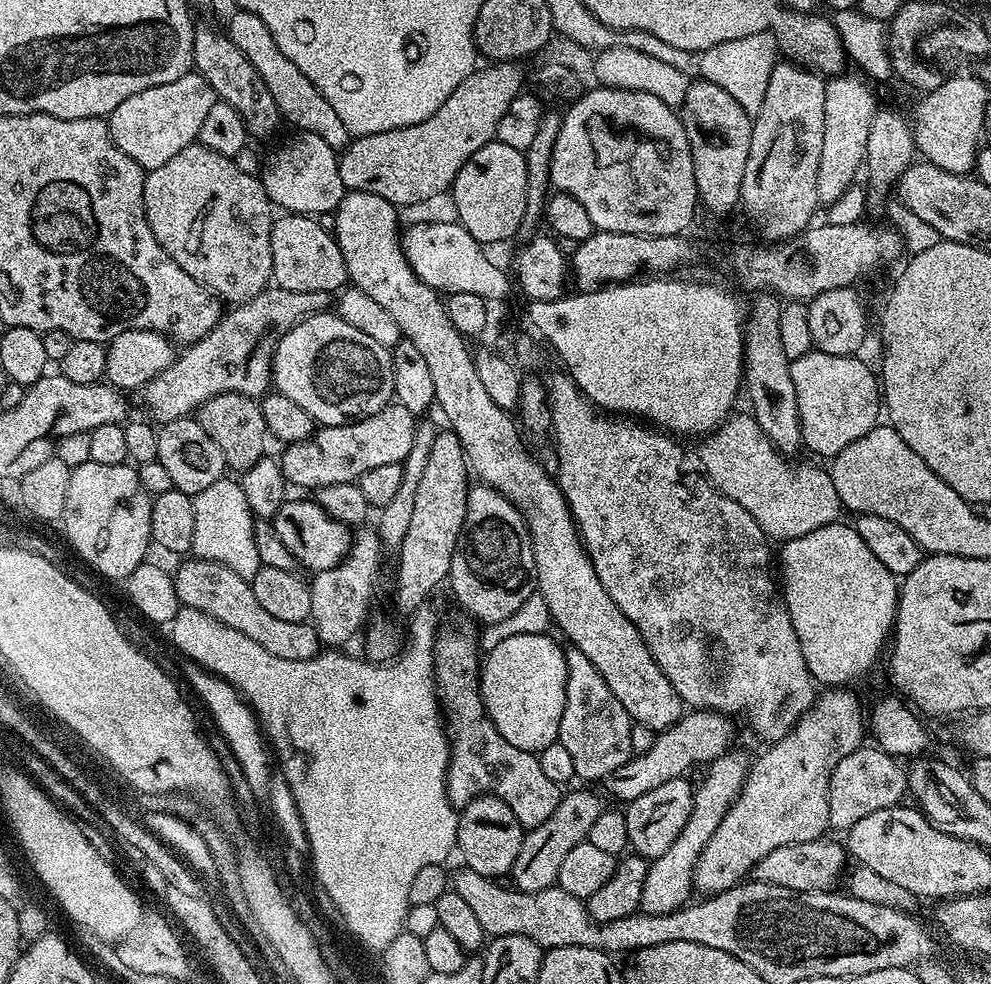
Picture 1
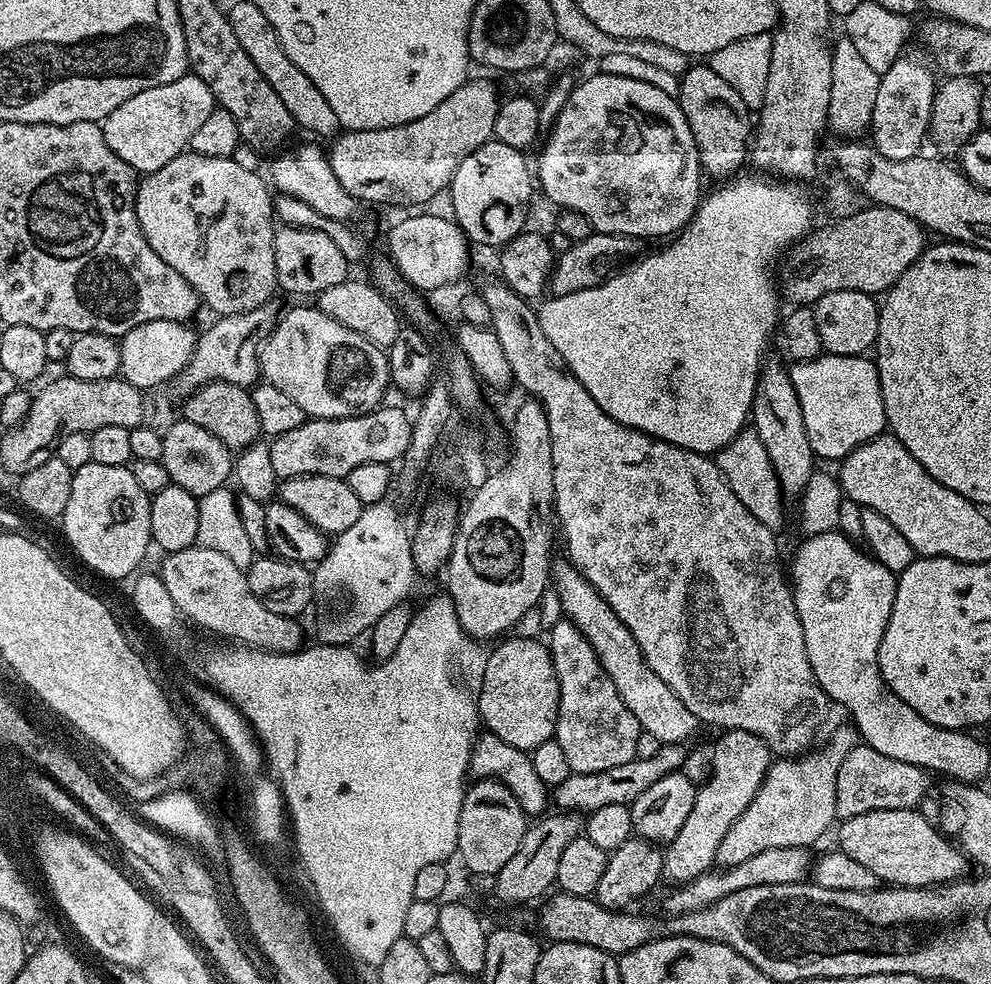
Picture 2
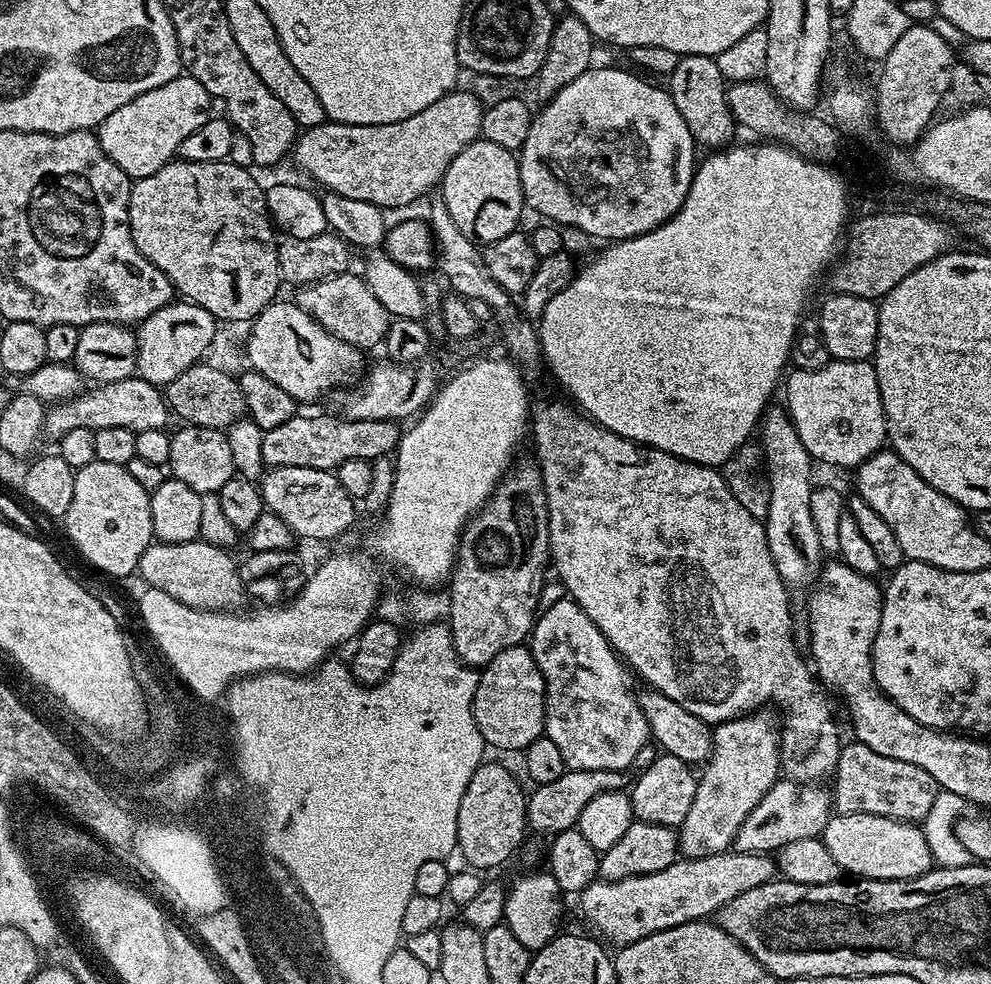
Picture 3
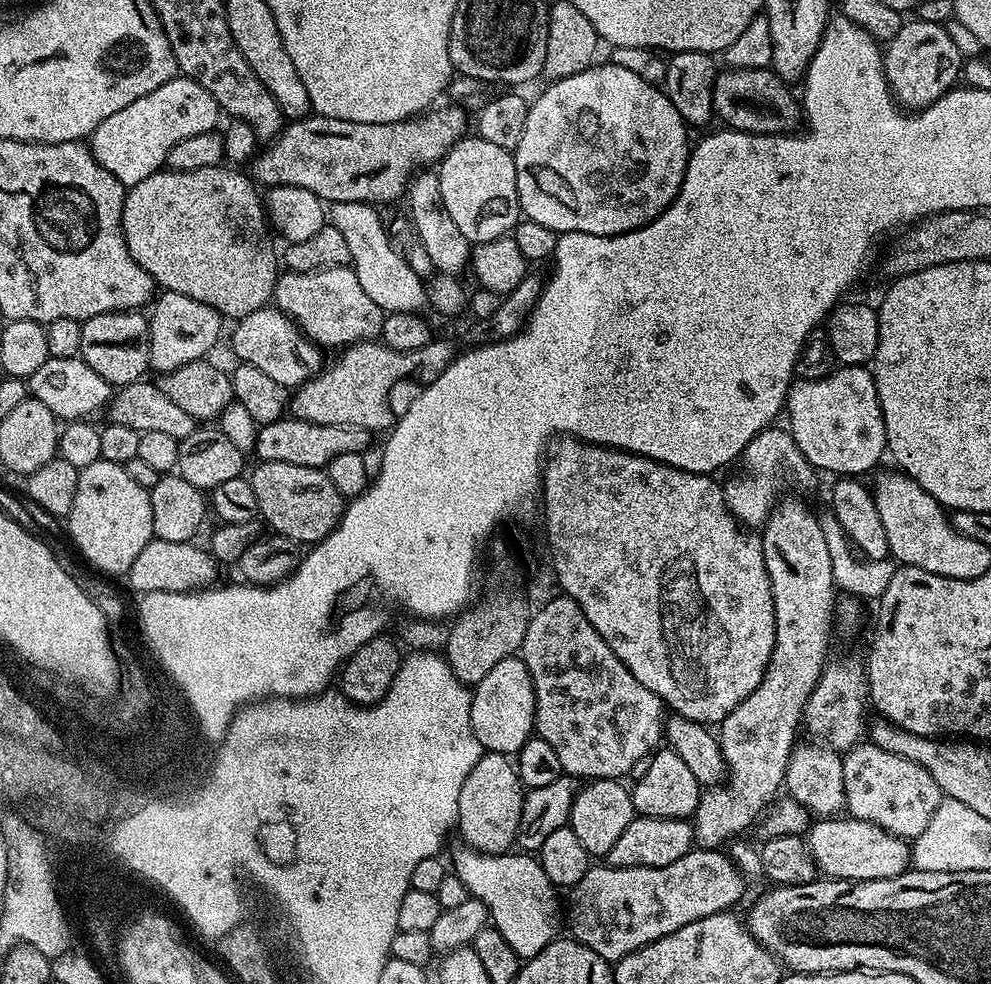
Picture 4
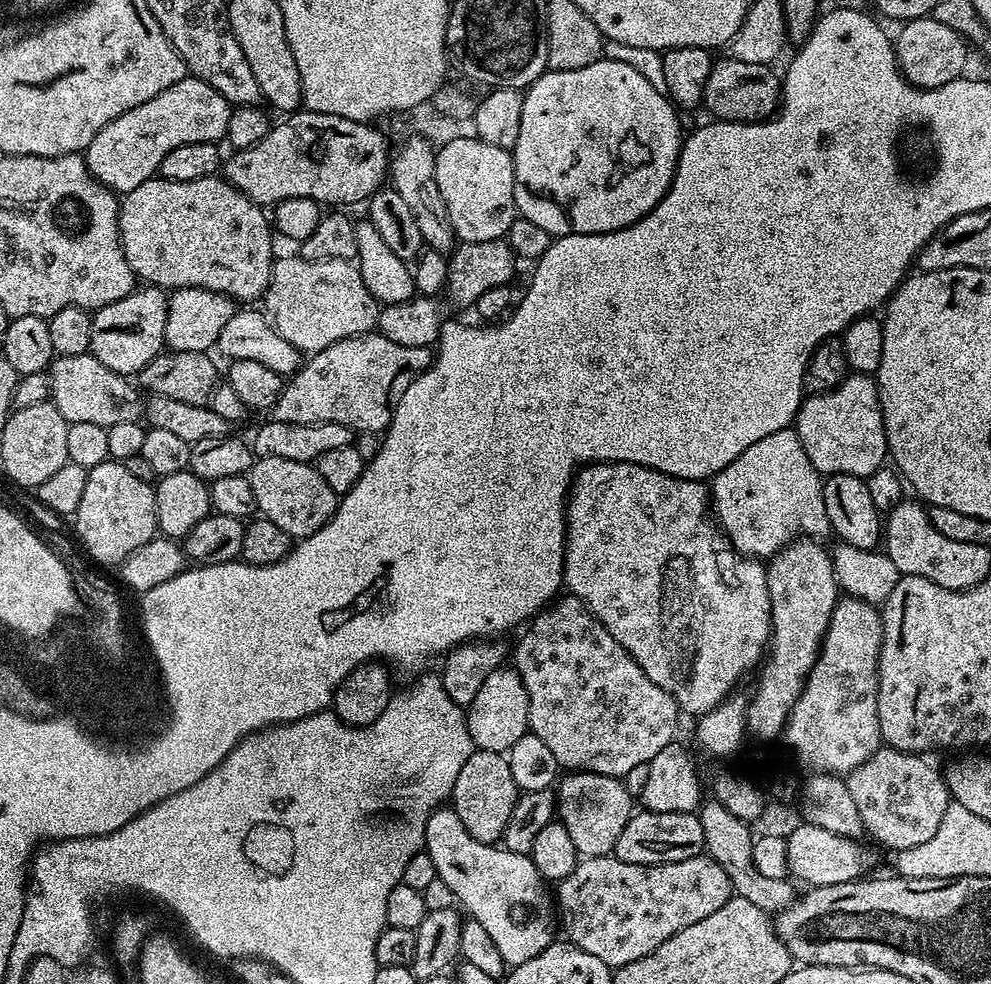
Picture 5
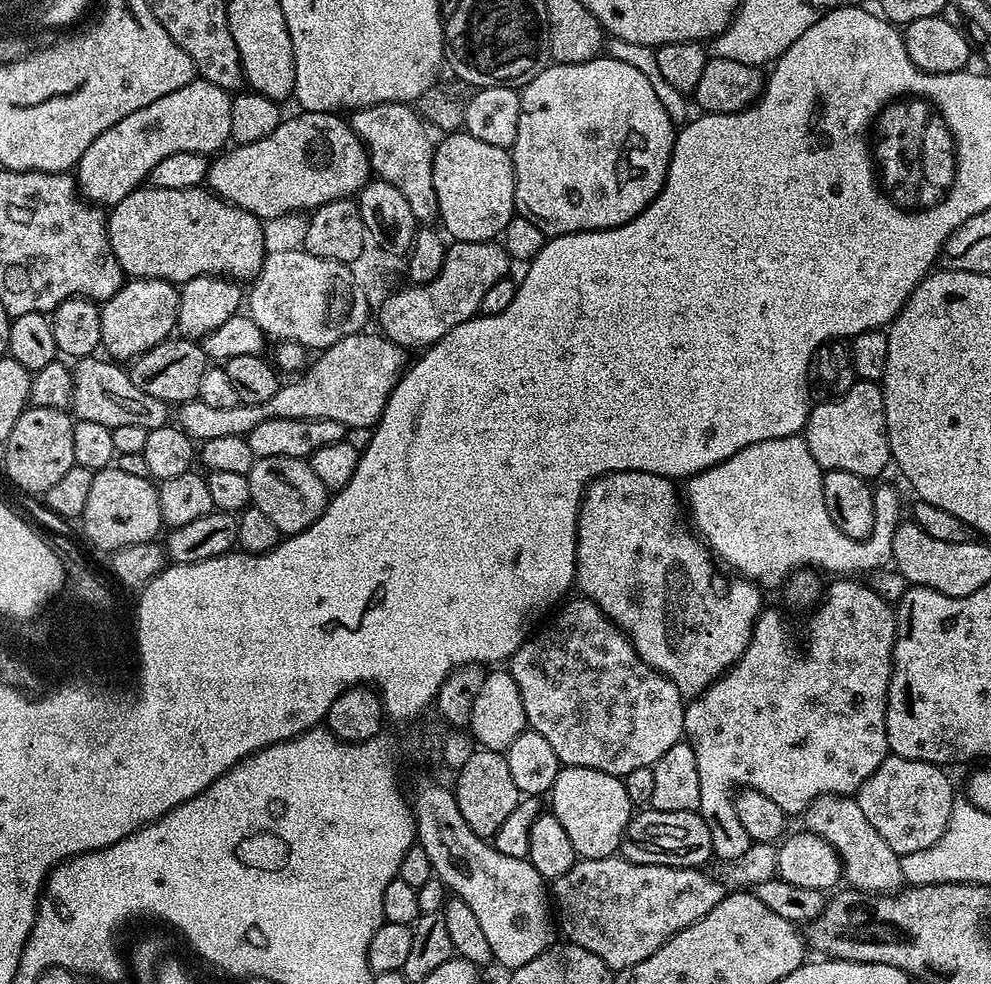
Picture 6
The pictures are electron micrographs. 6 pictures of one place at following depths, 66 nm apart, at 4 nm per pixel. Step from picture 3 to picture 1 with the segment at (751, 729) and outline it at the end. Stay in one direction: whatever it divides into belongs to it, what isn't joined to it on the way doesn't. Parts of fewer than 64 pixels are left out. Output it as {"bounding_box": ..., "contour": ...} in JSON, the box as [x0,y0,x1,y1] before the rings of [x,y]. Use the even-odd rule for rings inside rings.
{"bounding_box":[641,750,750,915],"contour":[[[737,750],[724,752],[718,759],[712,760],[707,767],[706,778],[695,787],[692,796],[692,808],[686,824],[666,853],[651,861],[646,880],[643,882],[641,911],[652,915],[672,913],[674,909],[684,906],[694,890],[693,872],[696,869],[700,853],[705,848],[714,831],[718,828],[726,810],[733,804],[739,794],[745,778],[748,776],[750,758]]]}

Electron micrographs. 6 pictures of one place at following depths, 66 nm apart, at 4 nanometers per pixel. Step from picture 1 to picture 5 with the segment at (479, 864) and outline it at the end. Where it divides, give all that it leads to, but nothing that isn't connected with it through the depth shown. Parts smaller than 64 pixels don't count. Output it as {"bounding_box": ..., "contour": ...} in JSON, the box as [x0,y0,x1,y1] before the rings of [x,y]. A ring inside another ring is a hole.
{"bounding_box":[450,749,518,845],"contour":[[[473,749],[470,758],[466,758],[466,766],[458,774],[458,782],[454,782],[454,790],[450,797],[450,807],[462,818],[462,826],[478,842],[495,845],[503,841],[506,822],[510,822],[510,814],[516,805],[518,789],[514,782],[514,774],[510,774],[510,762],[503,752],[482,751]]]}

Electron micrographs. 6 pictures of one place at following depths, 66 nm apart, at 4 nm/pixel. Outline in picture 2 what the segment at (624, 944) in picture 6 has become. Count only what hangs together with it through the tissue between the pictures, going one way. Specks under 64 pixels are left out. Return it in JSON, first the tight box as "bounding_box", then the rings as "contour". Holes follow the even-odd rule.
{"bounding_box":[664,846,814,916],"contour":[[[782,846],[762,850],[762,854],[754,854],[754,858],[746,858],[746,862],[738,862],[738,866],[709,870],[700,877],[673,887],[672,893],[664,900],[664,912],[677,916],[683,912],[702,910],[718,898],[726,898],[726,894],[734,894],[734,890],[750,890],[750,886],[786,886],[807,881],[810,869],[814,863],[814,856],[808,848]]]}

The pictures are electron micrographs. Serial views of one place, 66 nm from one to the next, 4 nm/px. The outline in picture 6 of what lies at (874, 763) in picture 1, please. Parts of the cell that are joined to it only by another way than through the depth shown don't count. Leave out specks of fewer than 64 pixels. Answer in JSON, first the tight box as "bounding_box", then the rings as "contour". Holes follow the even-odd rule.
{"bounding_box":[854,754,954,857],"contour":[[[889,754],[878,766],[878,770],[874,770],[874,774],[870,774],[870,778],[866,778],[854,794],[858,806],[862,806],[862,814],[866,814],[866,822],[870,822],[870,826],[882,834],[886,846],[890,846],[890,850],[897,852],[900,857],[914,854],[914,850],[926,850],[926,846],[934,846],[934,842],[942,838],[946,822],[950,822],[954,799],[952,784],[944,772],[947,771],[939,764]]]}

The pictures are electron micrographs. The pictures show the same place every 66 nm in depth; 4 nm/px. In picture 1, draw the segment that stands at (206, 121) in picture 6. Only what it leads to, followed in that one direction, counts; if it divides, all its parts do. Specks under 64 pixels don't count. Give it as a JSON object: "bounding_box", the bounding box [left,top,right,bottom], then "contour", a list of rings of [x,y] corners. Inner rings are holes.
{"bounding_box":[107,70,217,170],"contour":[[[189,70],[182,78],[174,78],[174,82],[150,86],[150,90],[142,90],[142,94],[130,94],[130,98],[107,117],[112,141],[122,154],[130,154],[138,166],[146,170],[157,168],[162,162],[170,162],[178,150],[197,143],[202,122],[206,122],[206,114],[210,114],[210,106],[214,106],[217,99],[210,82]]]}

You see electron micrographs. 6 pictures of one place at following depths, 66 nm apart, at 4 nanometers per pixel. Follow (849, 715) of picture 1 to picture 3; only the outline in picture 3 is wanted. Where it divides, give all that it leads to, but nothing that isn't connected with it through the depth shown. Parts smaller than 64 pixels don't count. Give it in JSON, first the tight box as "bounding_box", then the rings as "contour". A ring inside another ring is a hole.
{"bounding_box":[734,778,834,854],"contour":[[[780,778],[742,822],[734,841],[735,851],[772,854],[790,842],[817,838],[828,825],[833,812],[834,805],[827,787]]]}

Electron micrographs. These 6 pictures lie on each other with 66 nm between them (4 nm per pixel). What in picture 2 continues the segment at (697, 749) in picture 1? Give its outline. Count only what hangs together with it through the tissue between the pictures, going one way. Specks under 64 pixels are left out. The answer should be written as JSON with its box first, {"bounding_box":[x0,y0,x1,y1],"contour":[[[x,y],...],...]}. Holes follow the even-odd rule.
{"bounding_box":[555,744,685,814],"contour":[[[662,744],[654,758],[622,762],[622,766],[613,766],[611,770],[602,770],[598,774],[574,774],[555,788],[555,807],[565,812],[587,814],[594,810],[602,810],[602,806],[630,806],[636,801],[638,794],[646,794],[646,790],[650,790],[650,786],[654,786],[658,778],[666,778],[671,772],[685,767],[684,750],[678,744]]]}

